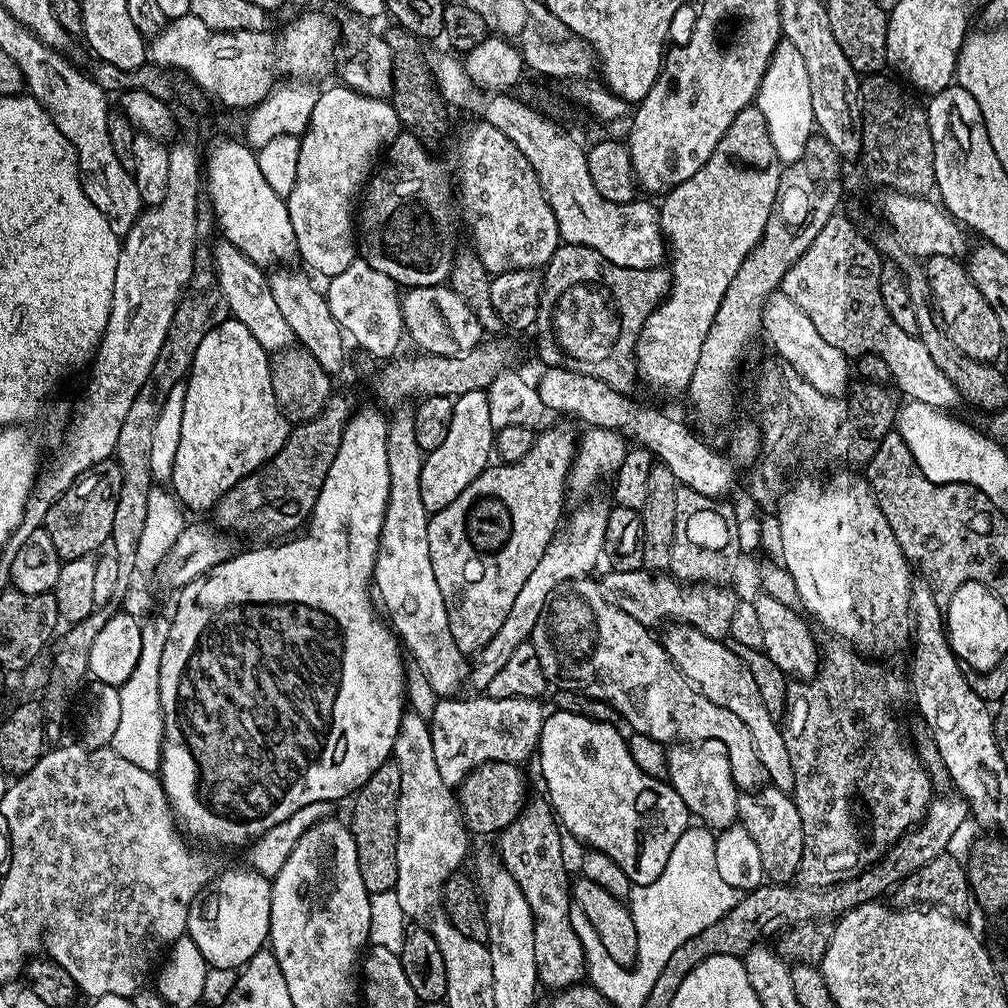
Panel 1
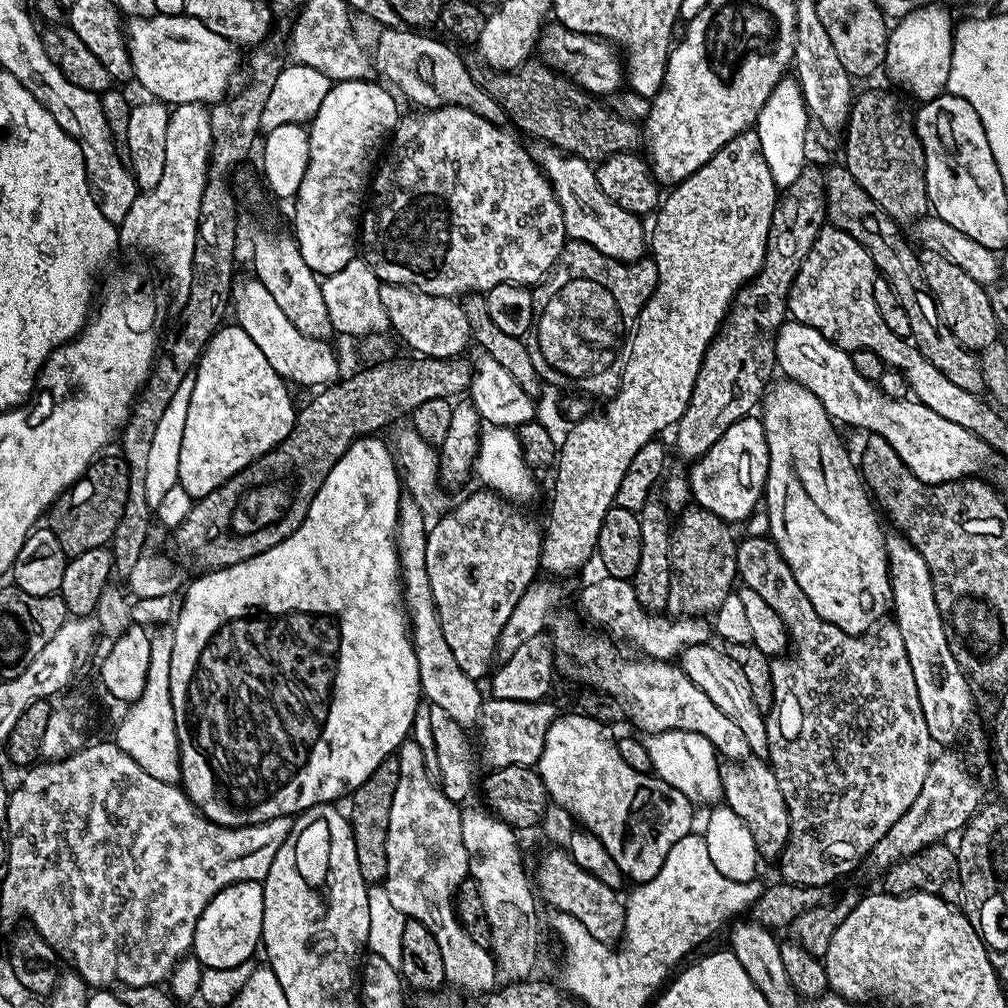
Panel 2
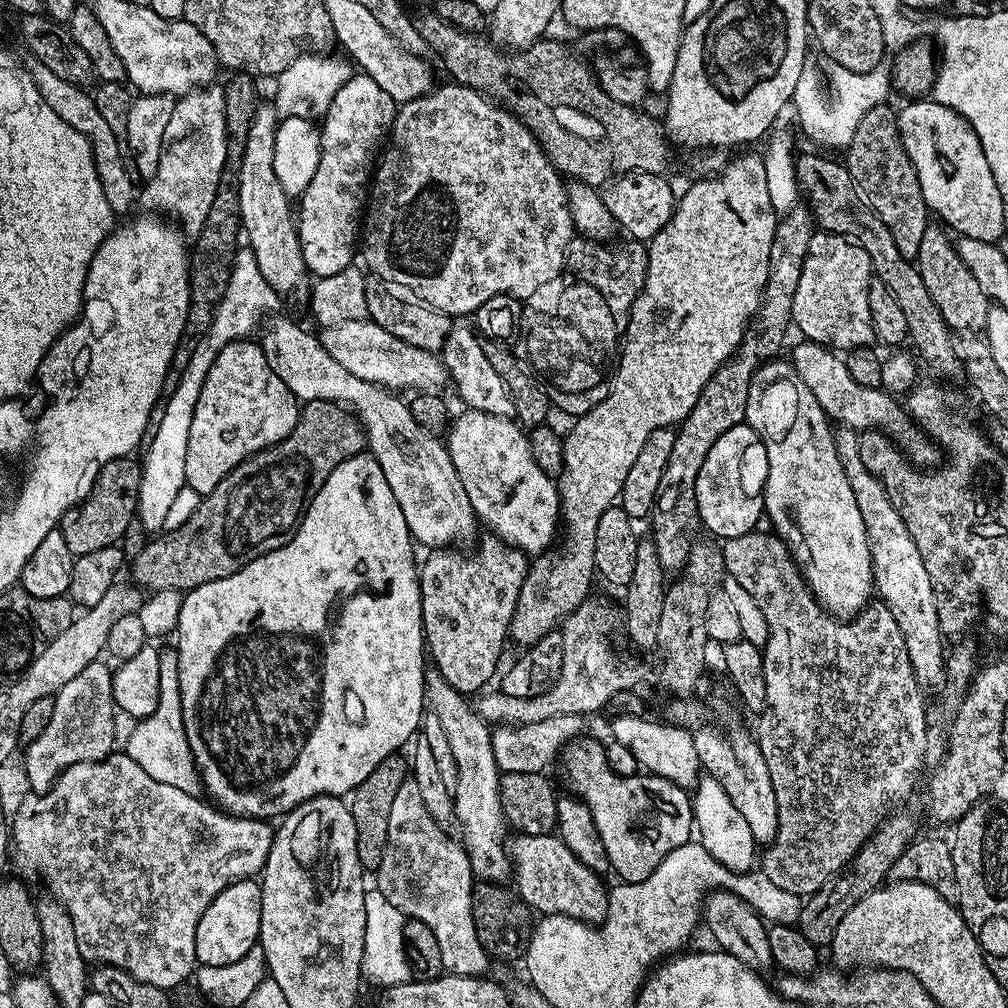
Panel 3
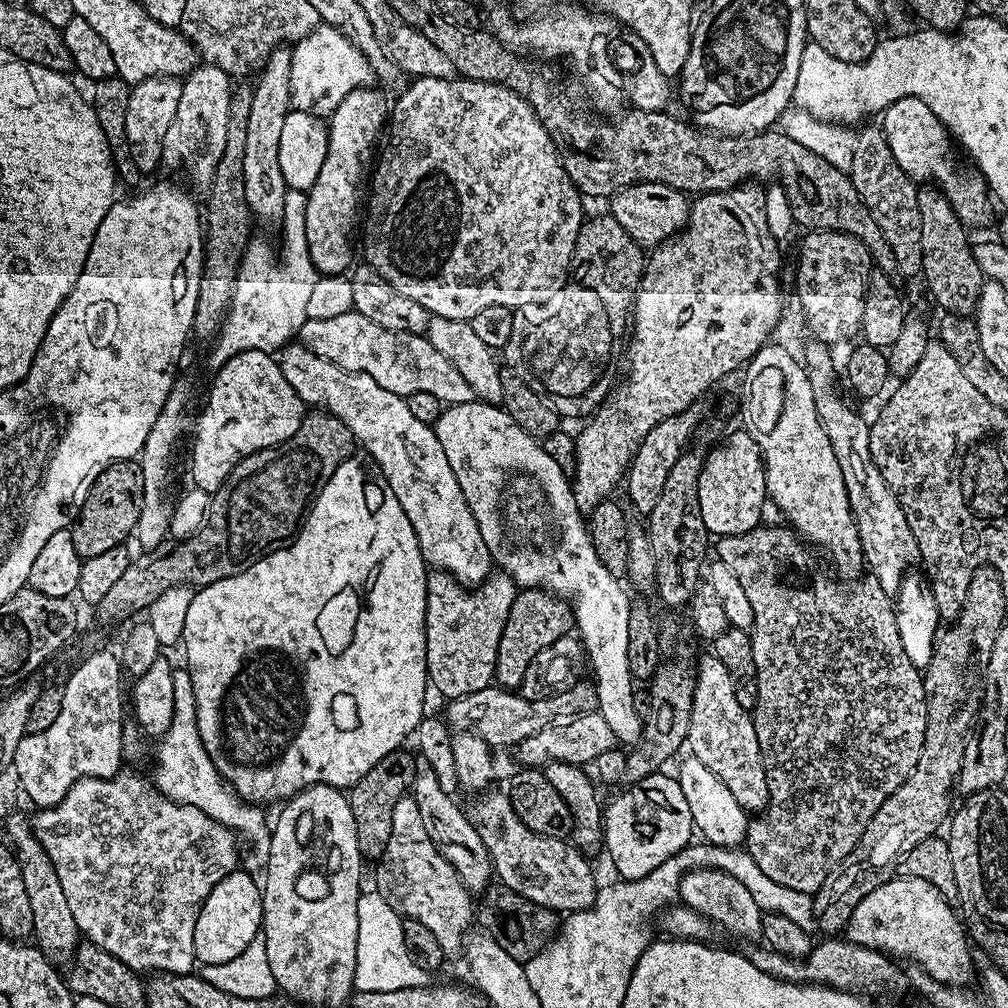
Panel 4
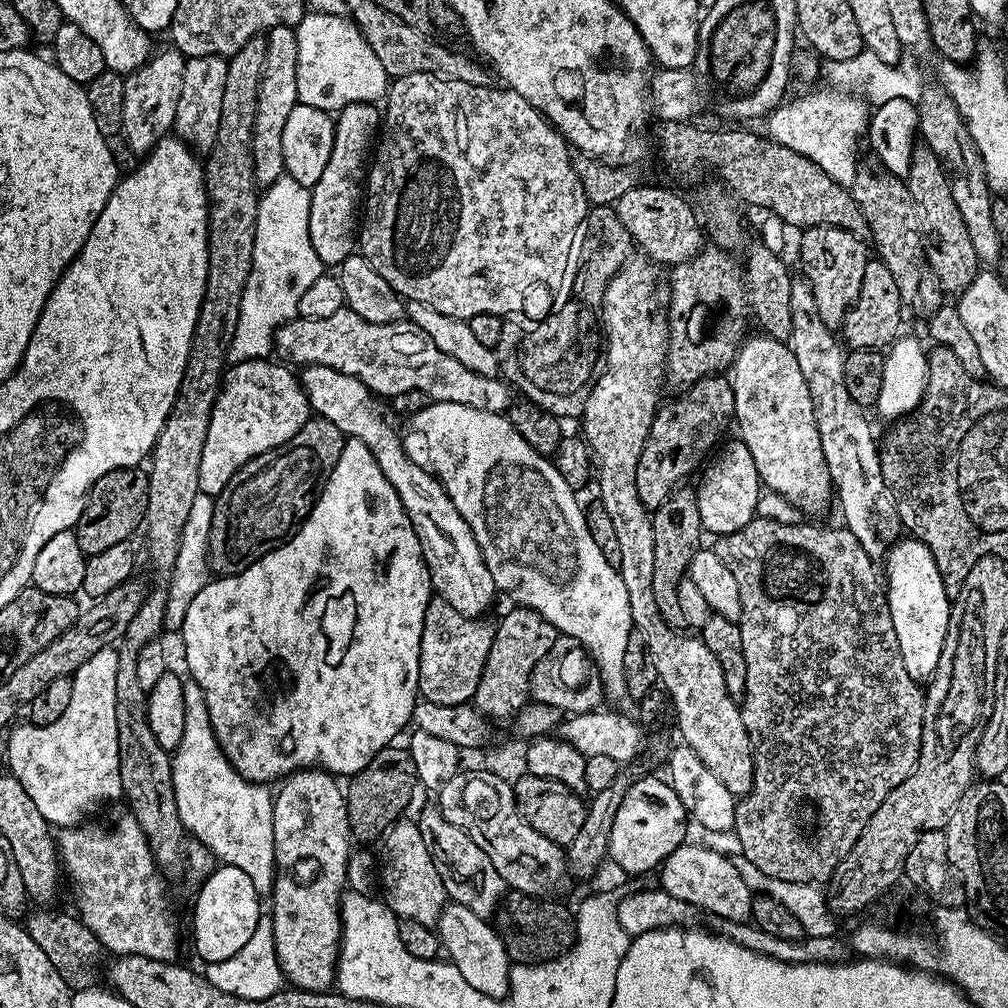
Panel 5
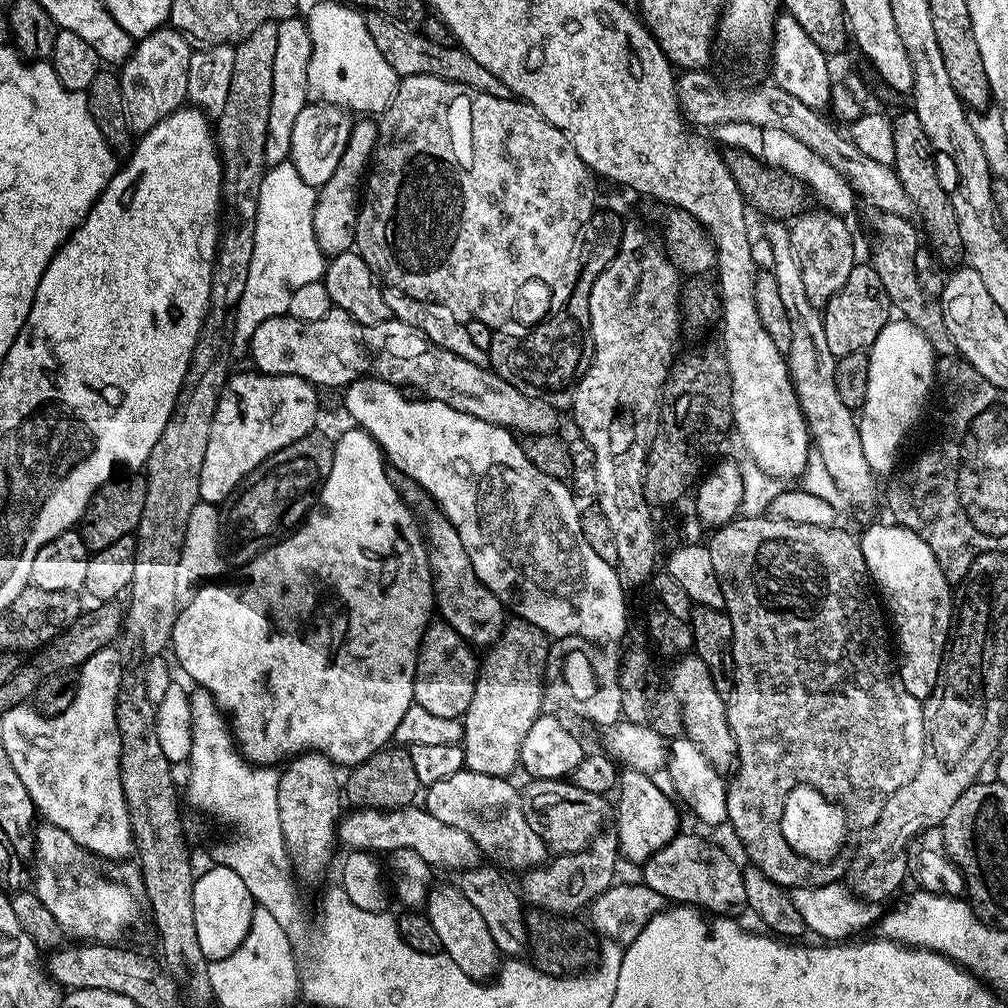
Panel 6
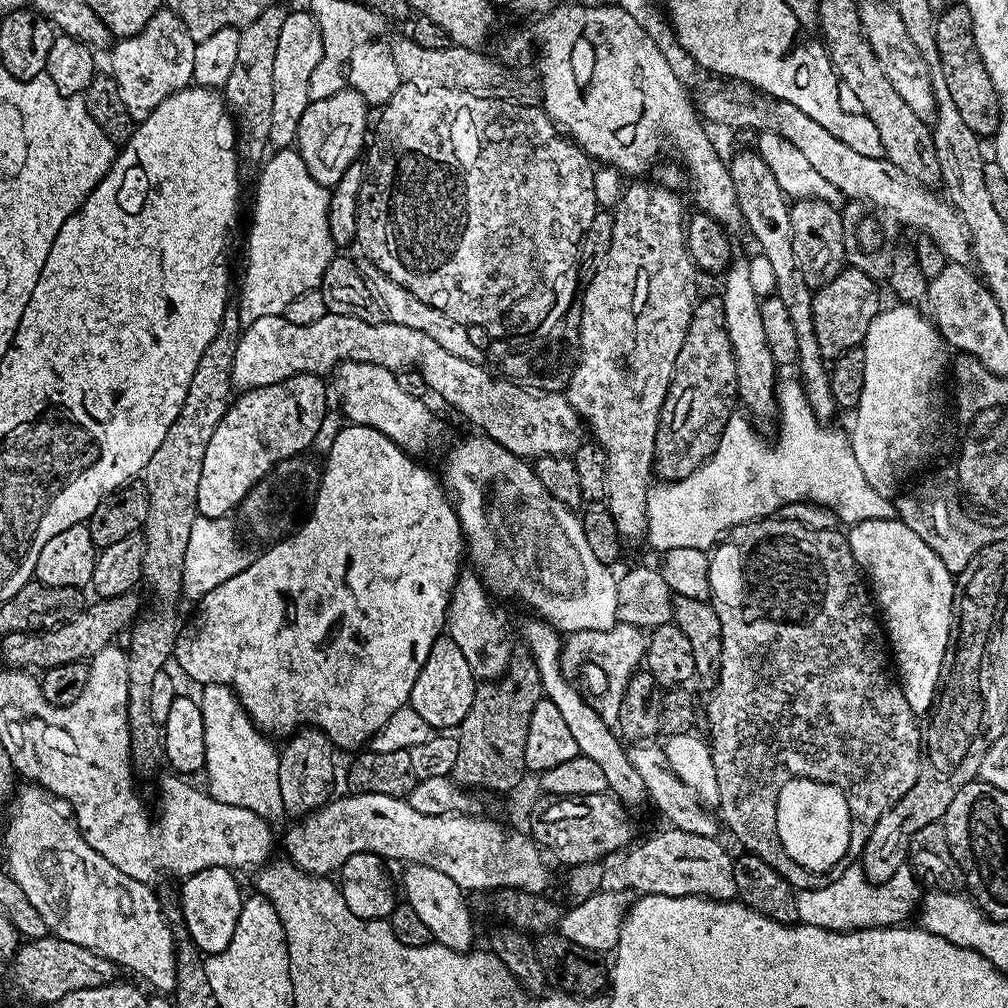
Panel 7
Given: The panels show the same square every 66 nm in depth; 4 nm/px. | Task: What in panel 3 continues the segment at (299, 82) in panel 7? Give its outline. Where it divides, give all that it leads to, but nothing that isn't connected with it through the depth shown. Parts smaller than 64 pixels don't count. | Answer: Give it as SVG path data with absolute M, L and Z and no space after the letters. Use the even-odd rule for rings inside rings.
M257 103L256 113L250 122L250 130L244 143L244 154L240 159L238 171L234 176L240 222L247 247L251 248L258 268L266 282L281 297L293 296L296 300L307 301L310 296L310 273L304 265L300 230L294 215L294 204L282 190L274 171L274 136L280 125L281 117L276 115L271 103Z

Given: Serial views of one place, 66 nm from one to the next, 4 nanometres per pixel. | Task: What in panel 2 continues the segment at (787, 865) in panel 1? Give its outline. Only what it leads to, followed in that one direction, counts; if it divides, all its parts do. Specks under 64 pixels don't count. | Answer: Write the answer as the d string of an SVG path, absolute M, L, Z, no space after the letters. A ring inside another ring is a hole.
M752 758L725 763L721 771L725 805L734 810L734 814L749 827L761 861L777 861L791 841L791 824L785 798L771 765L763 759Z

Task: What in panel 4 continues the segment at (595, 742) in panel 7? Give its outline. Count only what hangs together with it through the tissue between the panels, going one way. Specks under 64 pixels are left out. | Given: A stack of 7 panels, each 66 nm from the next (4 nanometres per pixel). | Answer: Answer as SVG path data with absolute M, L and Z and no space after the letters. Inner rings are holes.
M657 774L643 778L632 787L625 787L621 796L607 801L604 811L604 846L606 856L616 867L622 880L646 878L650 870L658 870L666 858L688 847L694 836L690 805L675 775Z

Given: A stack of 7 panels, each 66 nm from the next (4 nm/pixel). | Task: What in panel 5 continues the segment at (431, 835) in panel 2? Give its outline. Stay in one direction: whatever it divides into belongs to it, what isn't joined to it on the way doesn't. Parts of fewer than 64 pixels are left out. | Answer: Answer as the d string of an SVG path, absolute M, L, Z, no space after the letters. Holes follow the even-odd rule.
M408 818L397 820L383 837L383 844L384 853L378 856L378 884L381 889L384 887L382 899L388 909L406 920L439 925L440 911L450 899L445 877L440 877L441 865L433 855L433 849L426 846L419 823L412 821L411 824Z

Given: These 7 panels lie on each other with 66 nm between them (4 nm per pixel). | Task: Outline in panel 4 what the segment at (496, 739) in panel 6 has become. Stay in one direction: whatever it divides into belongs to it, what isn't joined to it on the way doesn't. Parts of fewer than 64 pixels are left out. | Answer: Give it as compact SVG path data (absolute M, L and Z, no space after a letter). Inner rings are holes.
M526 588L517 591L514 606L510 606L510 614L502 630L502 638L498 642L495 683L504 689L519 689L523 674L534 662L534 658L551 643L569 635L573 624L571 607L560 597L553 596L543 588Z

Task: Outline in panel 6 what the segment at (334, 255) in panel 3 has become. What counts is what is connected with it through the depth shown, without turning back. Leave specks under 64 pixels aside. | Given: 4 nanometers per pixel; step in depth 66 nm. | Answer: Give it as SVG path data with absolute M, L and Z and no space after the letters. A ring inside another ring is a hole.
M360 118L348 130L348 141L344 147L342 158L330 178L318 189L314 196L310 224L311 235L318 242L325 257L331 258L349 251L356 243L356 226L358 223L358 209L362 204L362 185L366 180L366 173L370 168L373 152L376 151L376 133L378 124L372 118Z

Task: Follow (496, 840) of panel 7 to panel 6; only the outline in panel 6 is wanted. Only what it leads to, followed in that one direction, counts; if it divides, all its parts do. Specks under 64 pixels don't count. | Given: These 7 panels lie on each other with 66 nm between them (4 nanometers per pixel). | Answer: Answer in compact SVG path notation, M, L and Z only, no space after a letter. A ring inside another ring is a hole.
M360 806L345 815L338 824L338 840L348 850L367 850L373 854L391 854L399 848L414 850L433 869L456 868L465 870L477 863L478 849L469 836L438 822L433 814L420 806L385 810L380 806Z

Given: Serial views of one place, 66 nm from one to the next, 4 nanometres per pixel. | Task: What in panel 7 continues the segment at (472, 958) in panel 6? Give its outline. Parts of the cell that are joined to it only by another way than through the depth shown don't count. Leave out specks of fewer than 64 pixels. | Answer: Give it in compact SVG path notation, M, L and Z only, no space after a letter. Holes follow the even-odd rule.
M421 863L405 865L400 888L405 900L412 910L417 911L418 918L430 929L433 941L446 946L455 952L466 952L473 947L472 939L476 936L476 928L472 925L472 912L468 909L465 889L454 882L442 870L434 870Z

